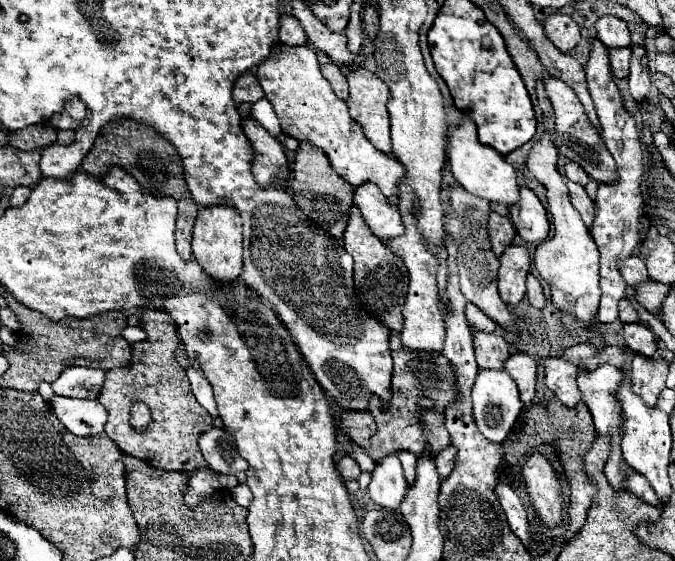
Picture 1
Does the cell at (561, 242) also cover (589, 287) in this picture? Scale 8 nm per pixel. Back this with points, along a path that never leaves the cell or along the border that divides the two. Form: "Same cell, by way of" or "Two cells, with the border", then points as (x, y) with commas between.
Same cell, by way of (574, 265)

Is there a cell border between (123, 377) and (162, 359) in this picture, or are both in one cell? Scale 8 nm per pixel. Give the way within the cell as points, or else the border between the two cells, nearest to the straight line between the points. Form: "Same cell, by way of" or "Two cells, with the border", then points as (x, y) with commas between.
Same cell, by way of (146, 369), (165, 366)

